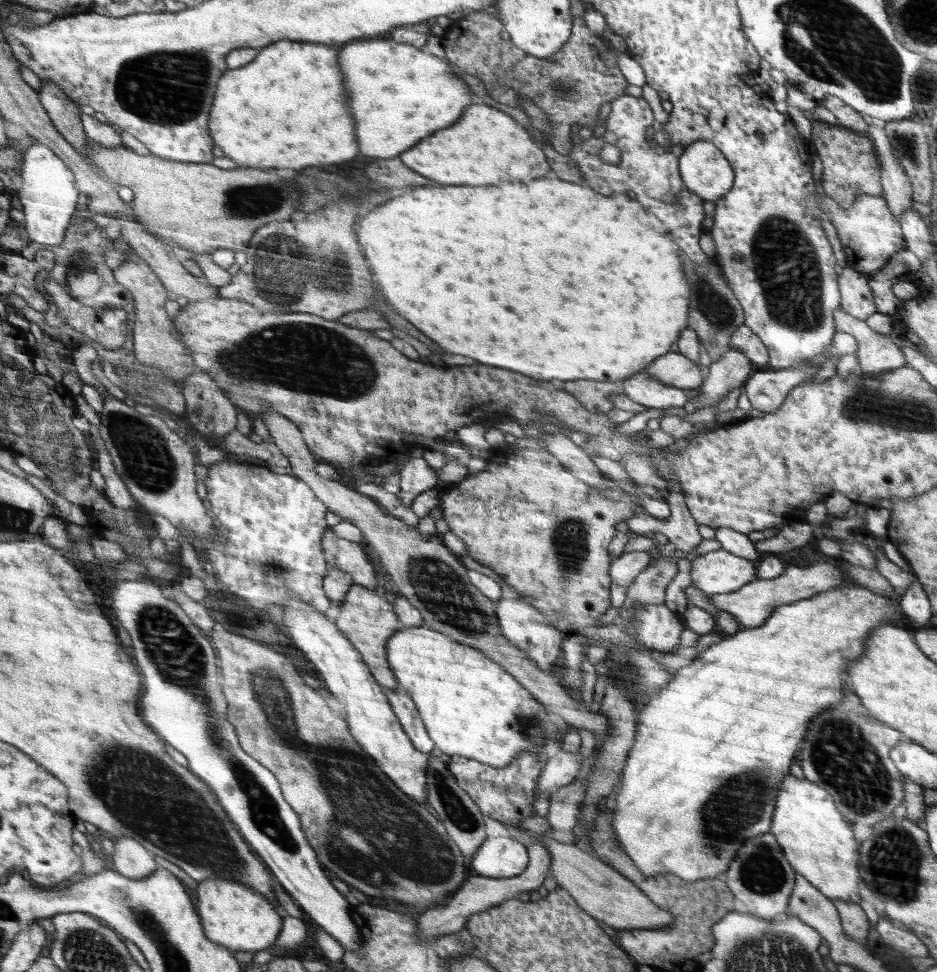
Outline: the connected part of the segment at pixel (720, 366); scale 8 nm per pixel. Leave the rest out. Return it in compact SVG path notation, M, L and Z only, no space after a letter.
M731 349L723 354L722 360L708 366L708 369L709 376L698 387L698 397L689 399L696 406L696 410L715 406L730 390L738 389L742 382L746 382L752 366L746 355Z

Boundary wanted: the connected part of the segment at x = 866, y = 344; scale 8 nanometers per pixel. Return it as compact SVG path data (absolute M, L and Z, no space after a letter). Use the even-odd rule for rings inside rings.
M837 308L833 314L837 331L851 334L858 342L856 358L863 372L862 377L900 369L906 365L904 355L899 346L888 337L871 330L862 319Z

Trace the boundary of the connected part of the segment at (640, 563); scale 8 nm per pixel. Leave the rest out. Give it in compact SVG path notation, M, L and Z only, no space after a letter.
M649 551L626 552L614 559L610 574L615 585L629 587L642 570L654 560L655 554Z

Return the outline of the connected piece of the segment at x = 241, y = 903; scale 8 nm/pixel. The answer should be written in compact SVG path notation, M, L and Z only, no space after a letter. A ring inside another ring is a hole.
M216 879L204 882L198 888L200 896L199 913L201 914L205 931L210 940L230 948L233 952L264 951L274 943L282 928L282 917L274 910L266 897L256 890L246 888L240 882Z

